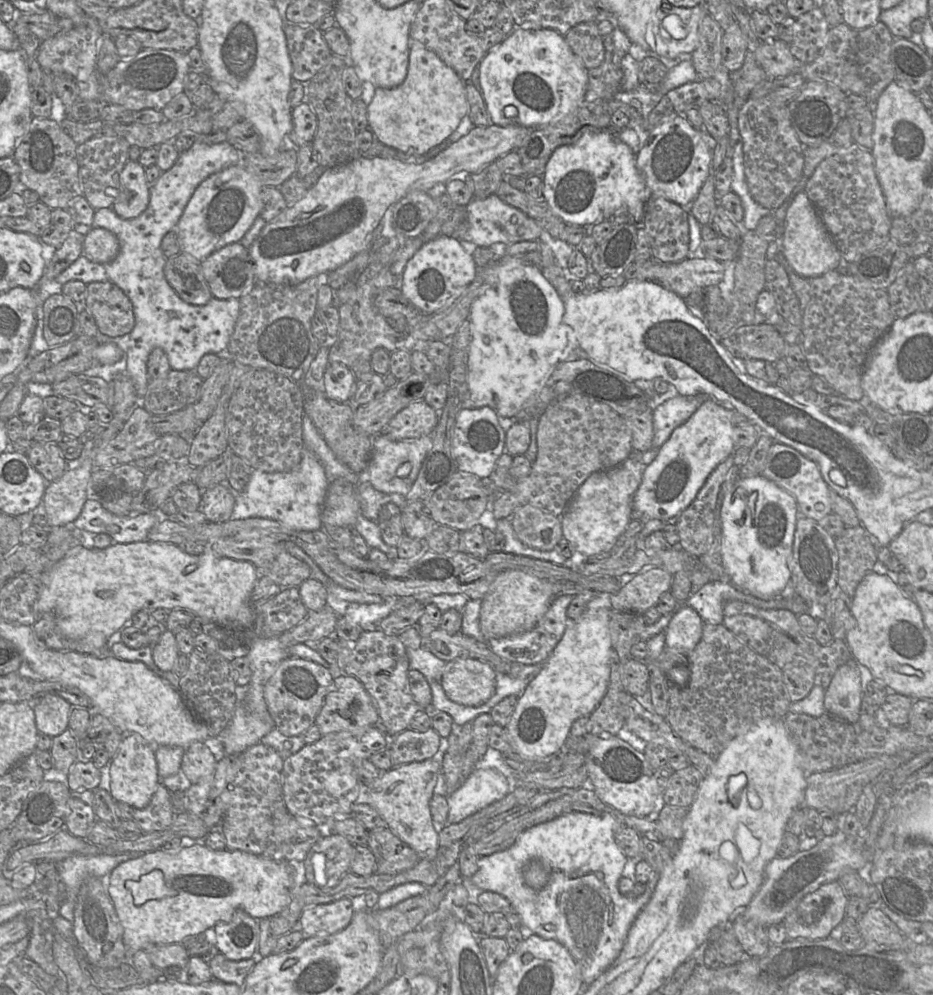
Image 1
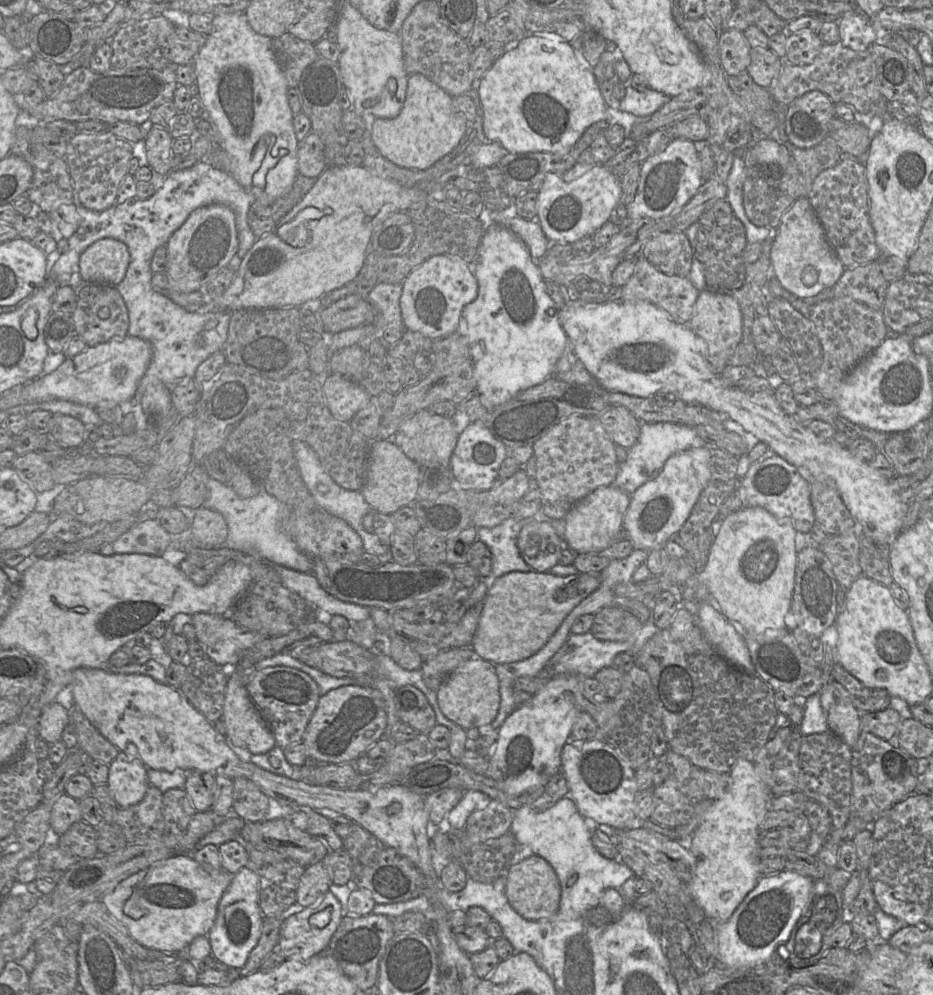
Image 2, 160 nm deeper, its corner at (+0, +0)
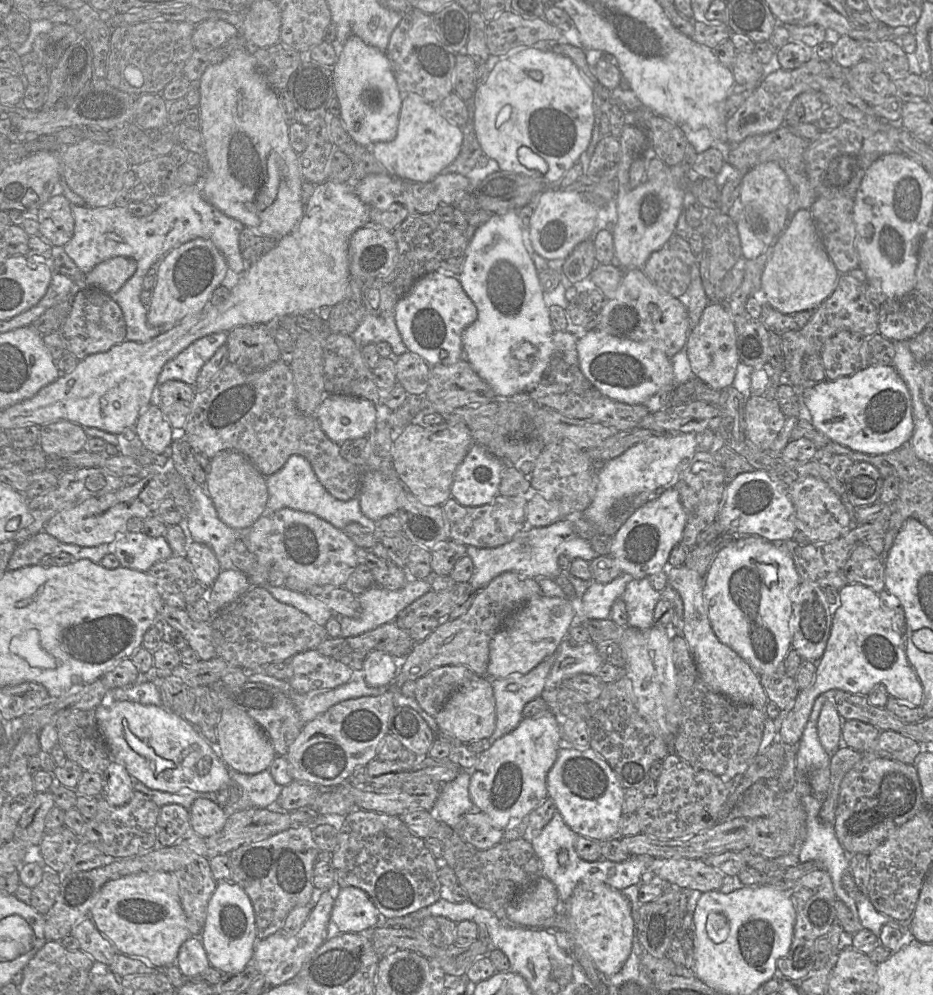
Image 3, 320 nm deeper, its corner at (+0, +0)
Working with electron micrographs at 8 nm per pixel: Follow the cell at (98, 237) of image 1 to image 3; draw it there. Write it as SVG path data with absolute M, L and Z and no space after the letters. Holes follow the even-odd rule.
M114 257L99 263L85 274L84 284L113 294L134 275L136 267L136 262L132 258Z

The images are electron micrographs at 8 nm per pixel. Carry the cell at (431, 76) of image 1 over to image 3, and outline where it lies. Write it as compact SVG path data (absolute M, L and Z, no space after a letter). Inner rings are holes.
M409 93L402 98L396 137L390 142L372 145L372 153L387 174L425 183L434 179L458 156L462 146L462 128L446 120L435 106L421 96Z

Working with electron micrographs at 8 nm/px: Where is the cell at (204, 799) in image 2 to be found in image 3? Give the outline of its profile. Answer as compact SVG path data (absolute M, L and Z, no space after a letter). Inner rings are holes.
M210 798L195 799L188 812L189 823L193 831L203 838L219 832L227 820L223 809Z

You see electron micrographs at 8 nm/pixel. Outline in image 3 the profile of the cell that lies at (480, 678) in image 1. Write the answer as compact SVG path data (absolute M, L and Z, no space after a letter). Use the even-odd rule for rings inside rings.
M475 676L473 680L459 688L448 699L435 719L444 733L450 734L463 744L489 739L496 724L492 680L488 676Z

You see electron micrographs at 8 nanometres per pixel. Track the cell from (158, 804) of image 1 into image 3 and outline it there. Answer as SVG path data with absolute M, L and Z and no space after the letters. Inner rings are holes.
M137 790L122 806L111 806L103 797L99 797L95 817L86 822L78 838L94 844L103 854L112 858L142 855L158 846L156 824L159 811L148 795Z

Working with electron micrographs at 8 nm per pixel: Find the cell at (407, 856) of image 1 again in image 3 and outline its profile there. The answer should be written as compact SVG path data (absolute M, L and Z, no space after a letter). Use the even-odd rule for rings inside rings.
M366 810L351 811L339 830L331 865L336 872L338 885L353 886L365 891L378 909L380 917L384 919L414 913L441 898L439 861L426 848L424 839L413 834L399 816Z

